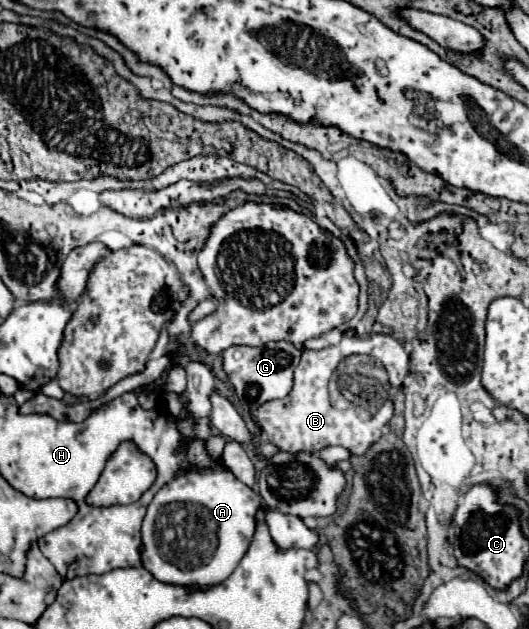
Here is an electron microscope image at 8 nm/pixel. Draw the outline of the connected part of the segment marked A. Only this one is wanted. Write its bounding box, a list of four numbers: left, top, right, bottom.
[143,470,261,588]

